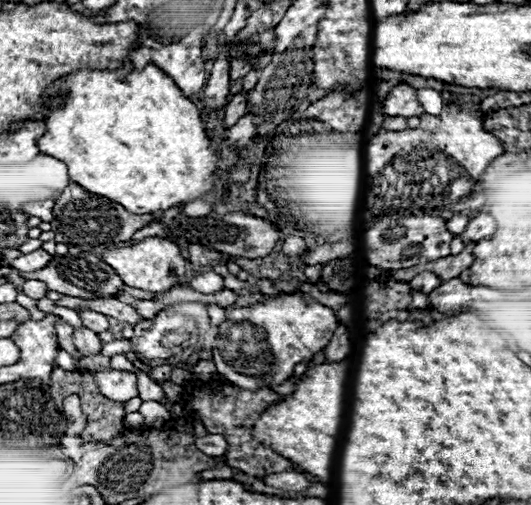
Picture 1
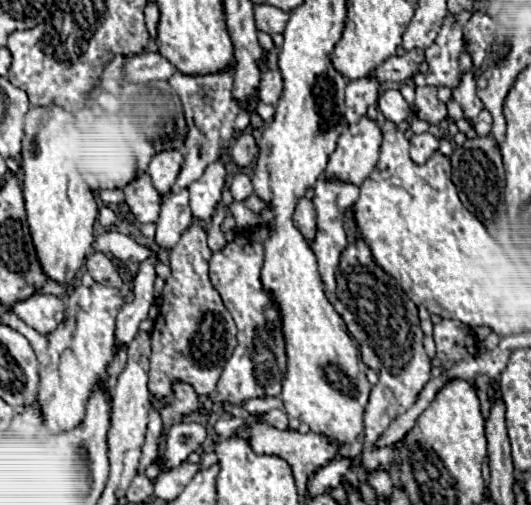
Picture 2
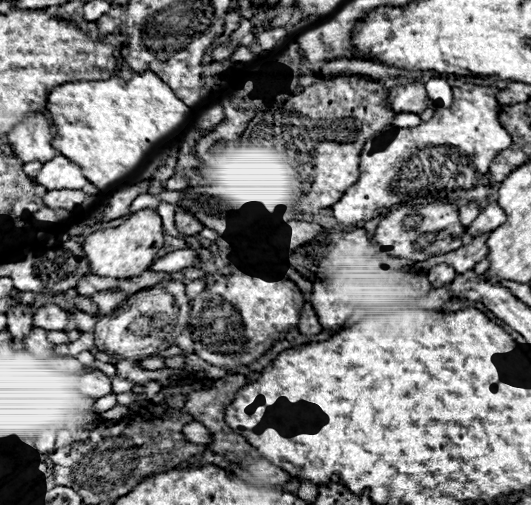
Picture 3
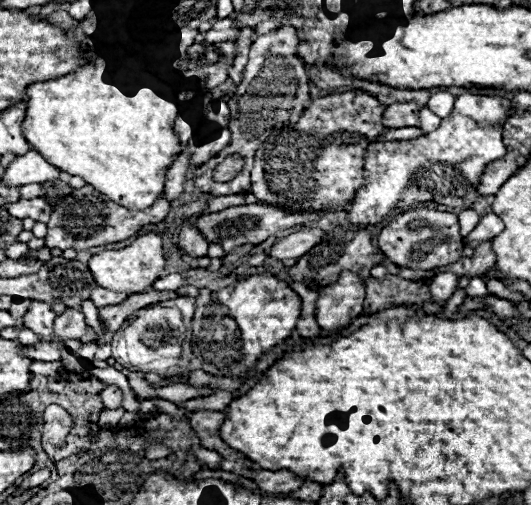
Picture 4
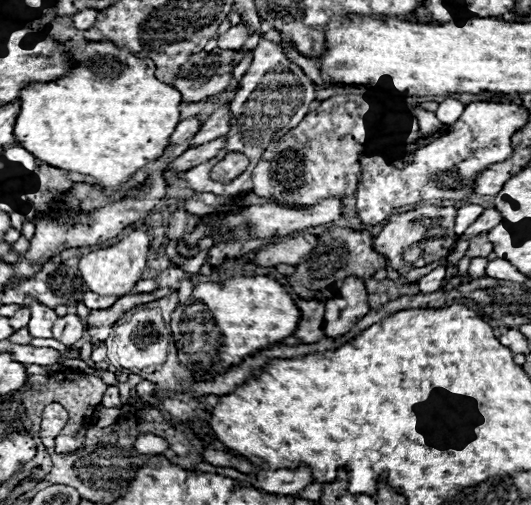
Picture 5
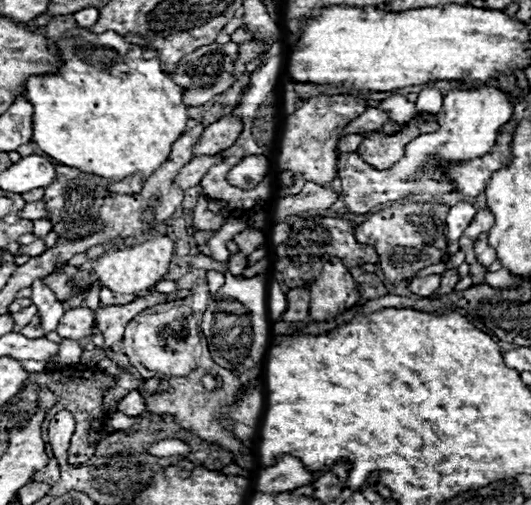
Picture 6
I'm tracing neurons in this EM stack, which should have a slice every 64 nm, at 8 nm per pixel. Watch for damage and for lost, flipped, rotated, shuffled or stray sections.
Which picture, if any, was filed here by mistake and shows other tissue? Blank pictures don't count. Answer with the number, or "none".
2

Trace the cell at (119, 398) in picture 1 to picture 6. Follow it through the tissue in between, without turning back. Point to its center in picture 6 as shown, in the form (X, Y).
(133, 405)

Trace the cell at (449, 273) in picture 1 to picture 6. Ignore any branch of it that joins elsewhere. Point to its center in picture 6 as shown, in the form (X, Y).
(485, 254)

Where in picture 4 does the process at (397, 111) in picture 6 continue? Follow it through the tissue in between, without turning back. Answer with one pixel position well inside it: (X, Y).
(429, 122)

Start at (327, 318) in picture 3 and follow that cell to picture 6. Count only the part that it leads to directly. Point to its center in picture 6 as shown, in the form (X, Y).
(337, 290)

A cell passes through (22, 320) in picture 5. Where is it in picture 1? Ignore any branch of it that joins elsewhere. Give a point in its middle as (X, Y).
(34, 289)

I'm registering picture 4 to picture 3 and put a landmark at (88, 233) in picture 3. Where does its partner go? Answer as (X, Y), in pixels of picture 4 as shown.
(93, 251)

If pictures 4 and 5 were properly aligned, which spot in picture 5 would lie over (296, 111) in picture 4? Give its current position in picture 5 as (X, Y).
(296, 112)

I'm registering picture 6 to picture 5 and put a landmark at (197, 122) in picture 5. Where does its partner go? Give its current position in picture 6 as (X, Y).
(209, 121)

